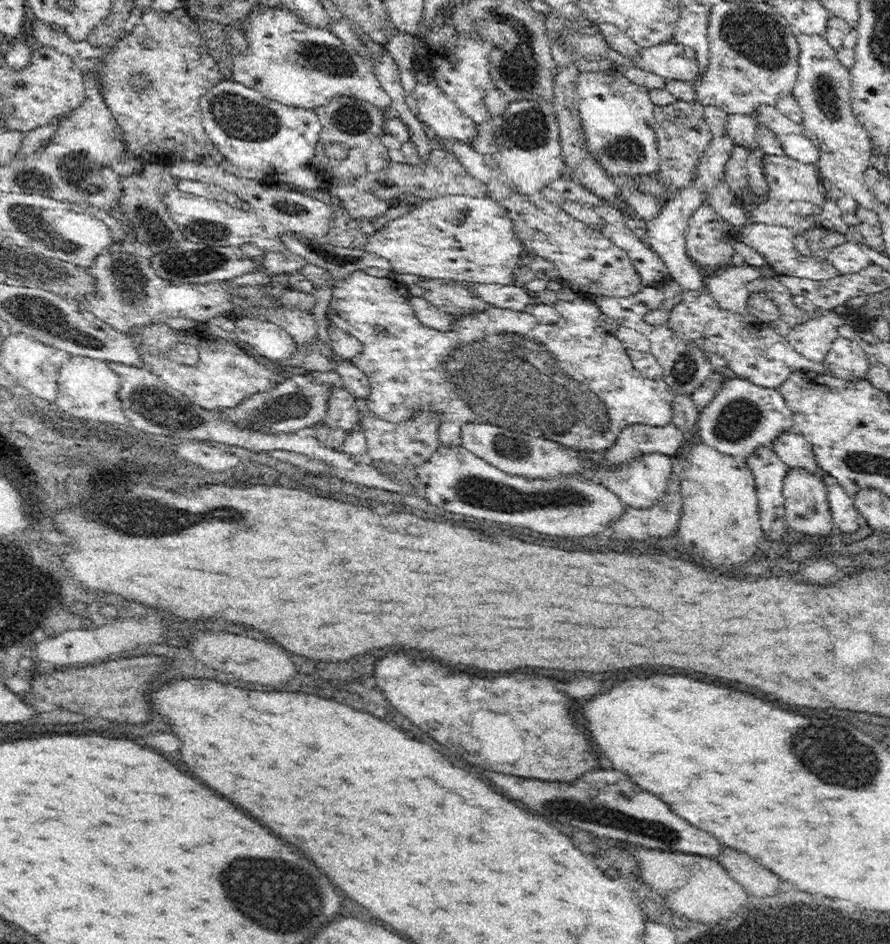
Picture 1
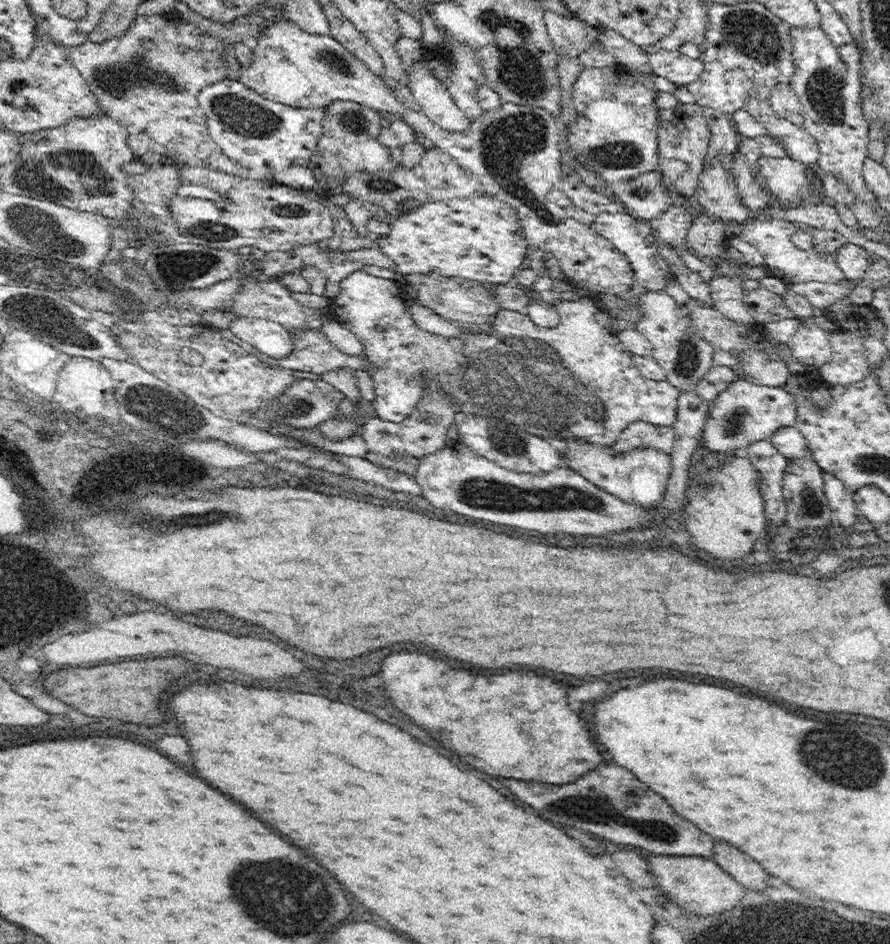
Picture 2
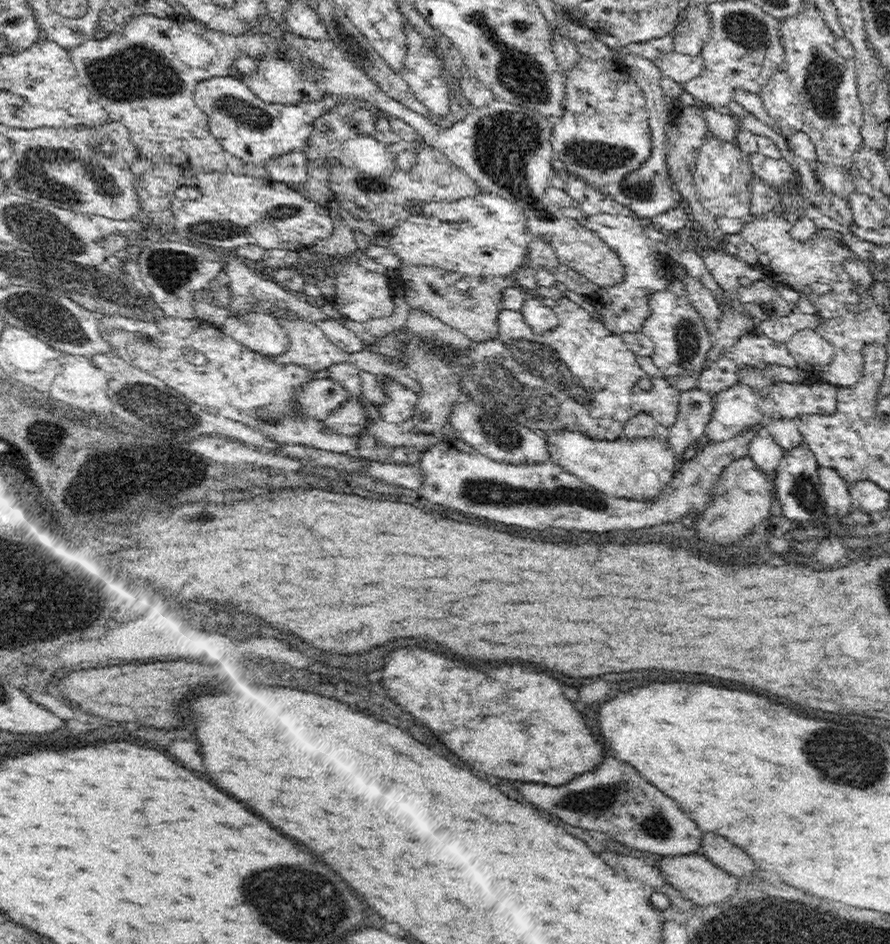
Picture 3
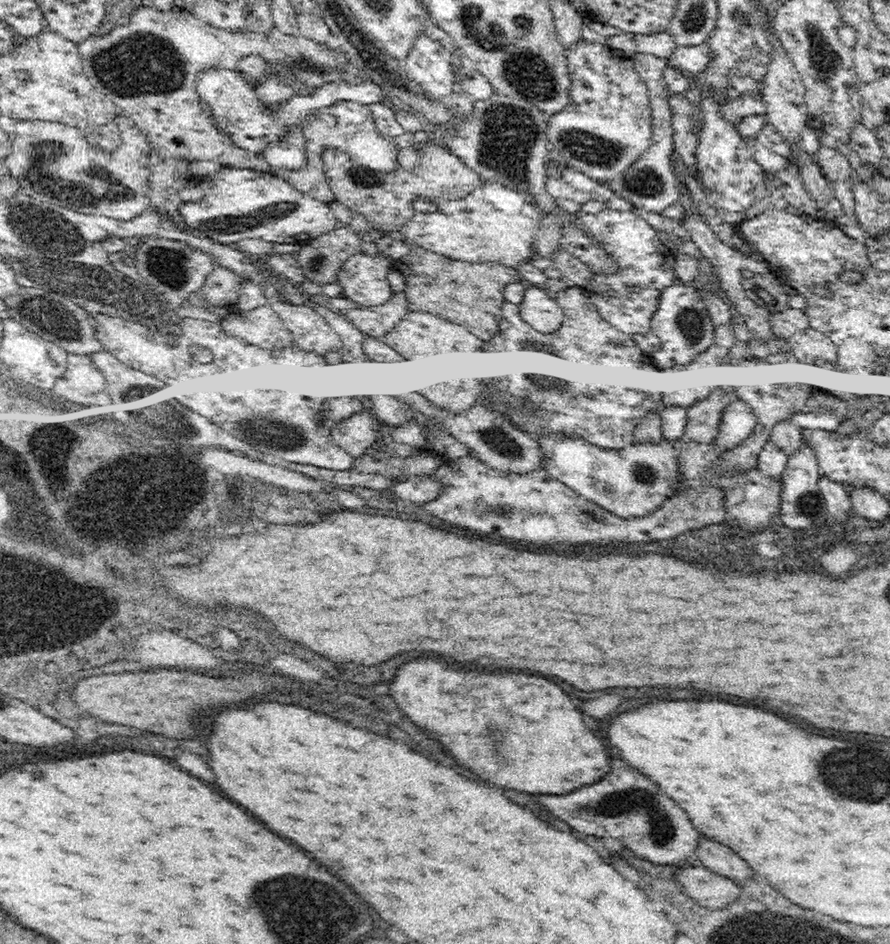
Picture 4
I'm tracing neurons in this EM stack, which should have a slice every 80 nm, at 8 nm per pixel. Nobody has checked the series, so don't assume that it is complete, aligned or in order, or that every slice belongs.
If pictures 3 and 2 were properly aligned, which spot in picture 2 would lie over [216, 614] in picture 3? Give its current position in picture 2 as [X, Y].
[219, 616]

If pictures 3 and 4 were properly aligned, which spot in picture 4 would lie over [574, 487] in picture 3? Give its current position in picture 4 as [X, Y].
[578, 500]

